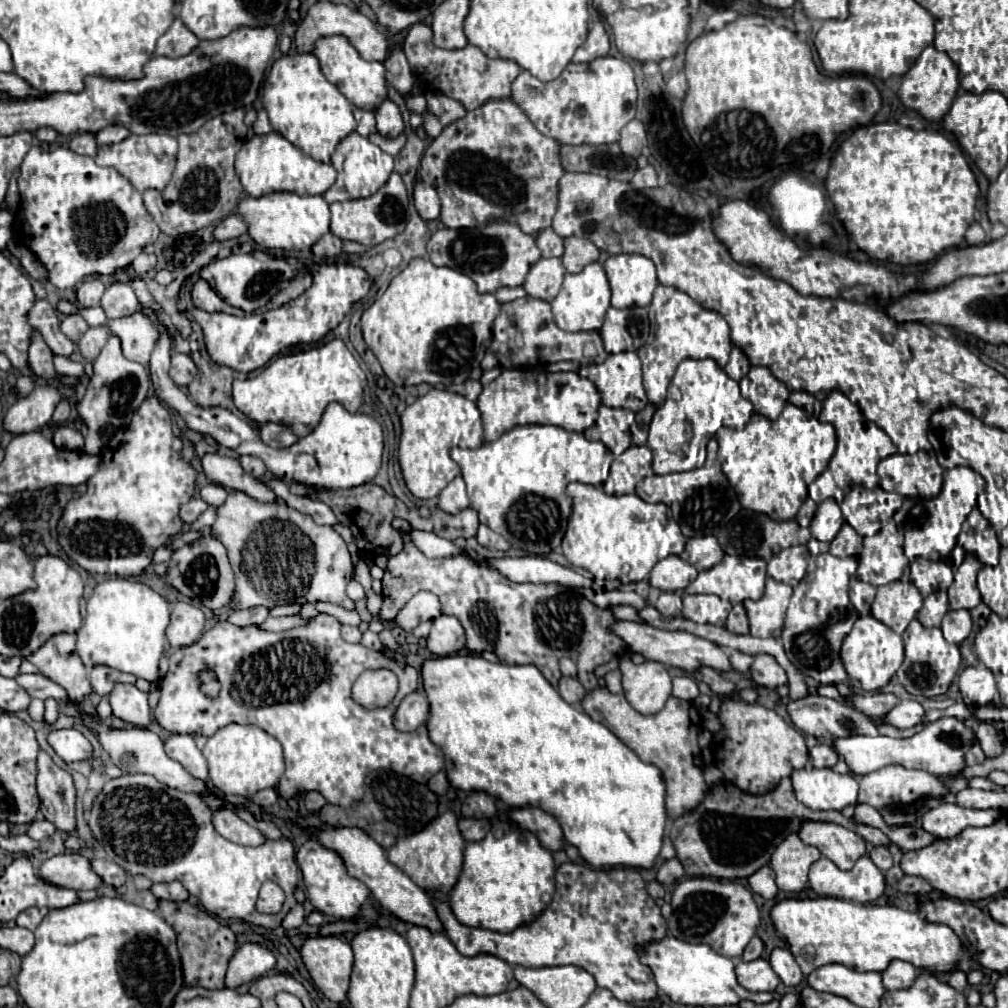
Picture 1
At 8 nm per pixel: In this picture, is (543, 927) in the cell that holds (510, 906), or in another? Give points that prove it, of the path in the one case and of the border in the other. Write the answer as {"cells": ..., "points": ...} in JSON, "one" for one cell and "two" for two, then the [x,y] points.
{"cells":"two","points":[[500,933],[512,933],[523,925],[531,925],[531,923],[534,923],[541,917],[546,906],[549,906],[552,900]]}

